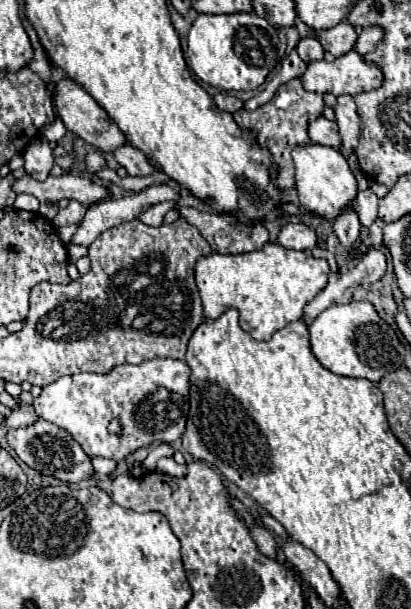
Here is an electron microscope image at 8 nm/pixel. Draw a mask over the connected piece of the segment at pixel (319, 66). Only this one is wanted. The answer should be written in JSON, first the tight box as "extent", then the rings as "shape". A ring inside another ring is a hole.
{"extent":[304,51,384,95],"shape":[[[350,51],[344,57],[334,59],[332,63],[328,61],[312,61],[308,63],[304,75],[304,89],[306,91],[314,91],[314,93],[334,93],[334,95],[356,95],[356,93],[364,93],[364,91],[372,91],[378,89],[384,83],[384,77],[378,69],[378,65],[372,65],[370,61],[366,61],[360,53]]]}

